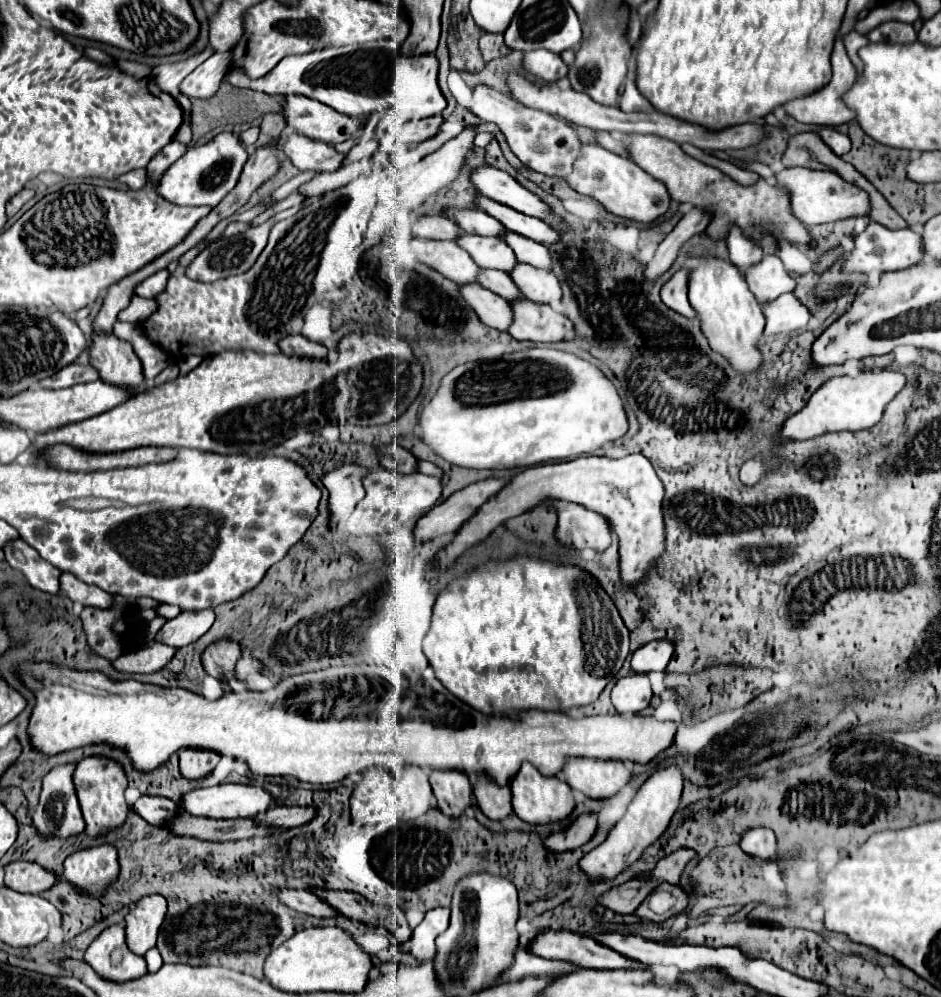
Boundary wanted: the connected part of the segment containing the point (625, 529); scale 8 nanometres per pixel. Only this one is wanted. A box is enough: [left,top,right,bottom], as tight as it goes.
[433,454,665,586]

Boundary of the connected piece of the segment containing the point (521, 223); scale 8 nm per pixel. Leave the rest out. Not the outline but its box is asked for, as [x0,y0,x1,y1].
[475,194,559,244]

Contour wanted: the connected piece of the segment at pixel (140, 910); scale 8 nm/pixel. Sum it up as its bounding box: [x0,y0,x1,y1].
[125,896,167,956]

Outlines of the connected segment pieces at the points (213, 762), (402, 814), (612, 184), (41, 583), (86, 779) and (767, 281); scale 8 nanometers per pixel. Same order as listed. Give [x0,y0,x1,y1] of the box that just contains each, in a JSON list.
[[179,750,221,780],[351,766,435,826],[567,146,671,224],[5,538,61,594],[73,756,129,836],[745,256,795,304]]

